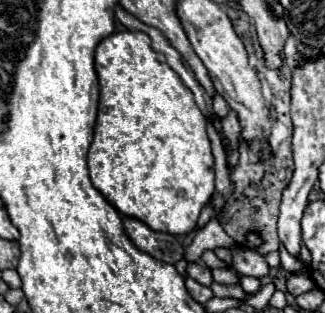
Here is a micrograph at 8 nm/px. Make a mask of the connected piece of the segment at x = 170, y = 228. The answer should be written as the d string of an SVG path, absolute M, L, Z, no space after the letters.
M114 32L108 38L104 38L98 48L96 48L96 58L94 58L94 66L96 66L96 74L100 80L100 104L98 104L98 122L96 122L96 130L94 130L94 140L92 146L88 150L88 170L90 170L90 180L92 184L104 194L104 198L118 208L122 214L126 216L134 216L140 222L144 222L146 226L150 226L152 230L158 232L168 232L168 234L188 234L196 228L198 224L198 216L202 212L202 208L210 202L210 196L214 192L214 156L210 150L210 140L208 140L208 132L206 132L206 120L202 116L202 112L198 110L192 92L182 84L180 76L166 64L164 56L160 56L152 50L150 46L150 38L144 32Z

